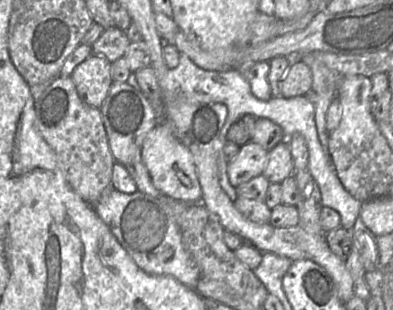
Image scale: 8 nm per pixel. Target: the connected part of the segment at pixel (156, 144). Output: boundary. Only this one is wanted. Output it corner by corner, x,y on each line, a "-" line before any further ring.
159,122
147,133
141,147
141,157
153,185
161,194
185,203
202,201
202,189
192,154
175,136
168,122

